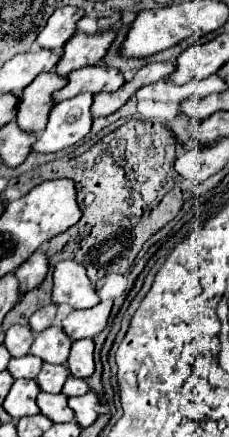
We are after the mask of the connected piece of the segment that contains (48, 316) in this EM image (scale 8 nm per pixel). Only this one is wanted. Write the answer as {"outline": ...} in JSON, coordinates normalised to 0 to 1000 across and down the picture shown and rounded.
{"outline":[[[218,693],[218,698],[201,698],[201,703],[183,703],[183,707],[166,707],[140,725],[131,725],[131,748],[140,748],[140,757],[192,757],[192,753],[210,753],[218,744],[236,744],[236,735],[245,735],[245,712],[253,712],[253,703],[236,698],[236,693]]]}

